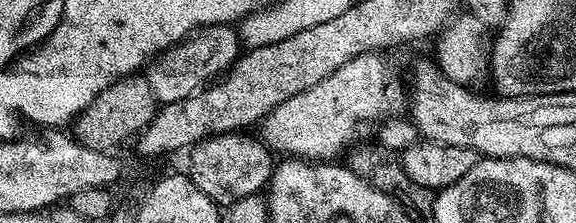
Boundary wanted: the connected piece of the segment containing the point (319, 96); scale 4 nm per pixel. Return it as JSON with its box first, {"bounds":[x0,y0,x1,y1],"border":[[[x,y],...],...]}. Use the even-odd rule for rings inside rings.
{"bounds":[267,52,393,160],"border":[[[377,52],[360,54],[331,76],[319,80],[319,84],[307,88],[307,92],[299,92],[299,96],[291,96],[291,100],[279,104],[267,119],[268,145],[274,151],[282,150],[285,153],[282,155],[302,160],[333,160],[341,149],[352,147],[353,137],[364,122],[376,123],[390,113],[393,90],[381,58]]]}

